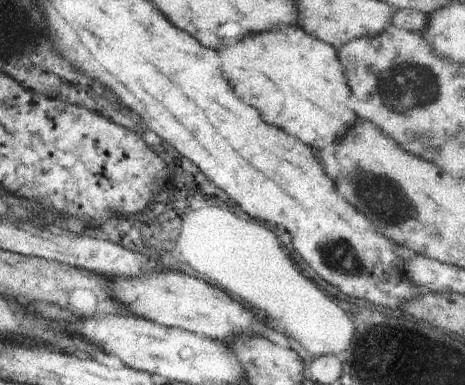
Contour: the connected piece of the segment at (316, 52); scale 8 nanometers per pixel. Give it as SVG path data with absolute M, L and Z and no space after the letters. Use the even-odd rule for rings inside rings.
M299 26L274 27L272 32L244 36L237 43L220 47L217 51L222 76L232 85L240 100L252 104L264 122L282 128L294 138L298 134L300 142L312 148L324 148L330 140L344 136L352 120L356 120L356 112L346 104L348 80L336 50L332 45L310 36ZM318 102L322 110L318 110Z

